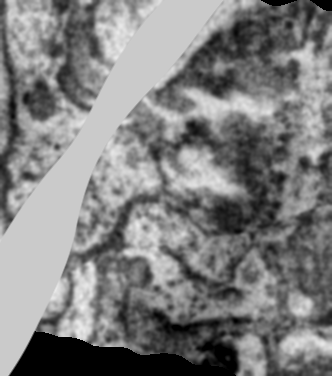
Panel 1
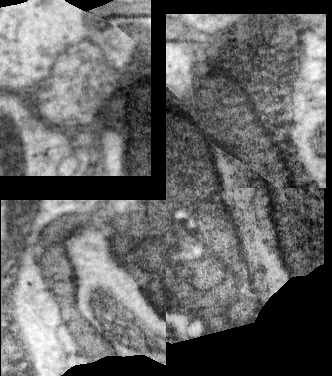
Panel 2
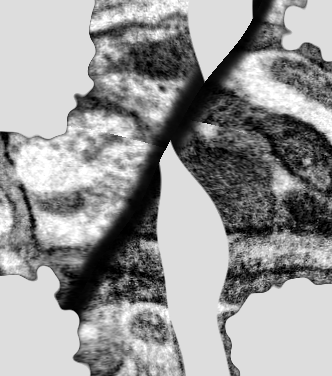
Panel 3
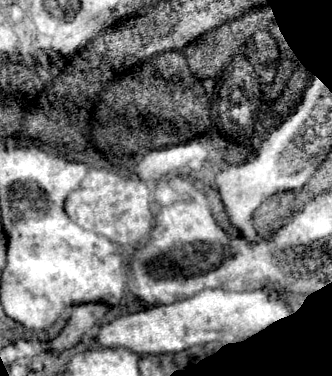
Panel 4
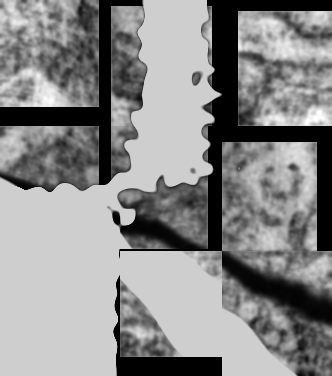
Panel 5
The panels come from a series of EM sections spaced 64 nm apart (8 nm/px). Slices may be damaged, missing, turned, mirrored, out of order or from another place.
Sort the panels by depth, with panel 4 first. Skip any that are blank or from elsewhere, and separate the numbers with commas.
4, 2, 3, 5, 1

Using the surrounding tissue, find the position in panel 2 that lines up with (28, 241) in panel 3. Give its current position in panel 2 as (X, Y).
(178, 39)

